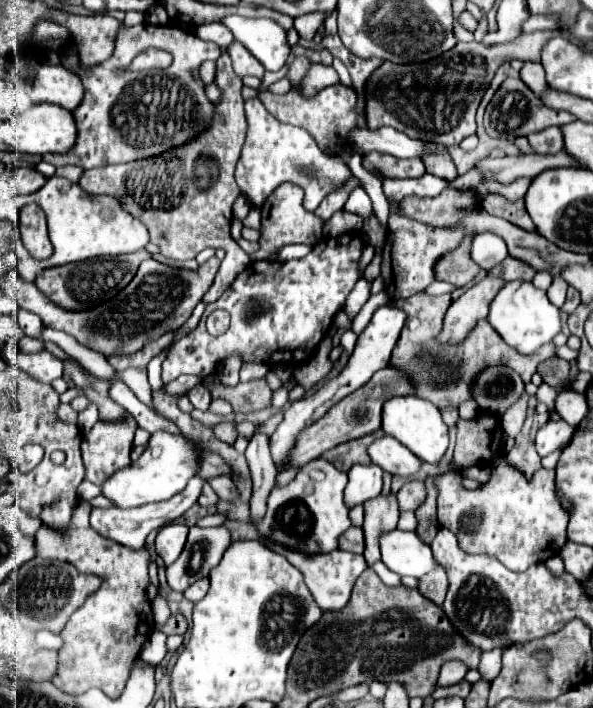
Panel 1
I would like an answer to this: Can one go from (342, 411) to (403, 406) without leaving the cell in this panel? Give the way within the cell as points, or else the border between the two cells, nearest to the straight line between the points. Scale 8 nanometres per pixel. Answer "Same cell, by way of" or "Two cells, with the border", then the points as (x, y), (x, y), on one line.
Two cells, with the border (382, 429), (382, 411), (385, 402), (387, 402), (389, 398), (414, 395)

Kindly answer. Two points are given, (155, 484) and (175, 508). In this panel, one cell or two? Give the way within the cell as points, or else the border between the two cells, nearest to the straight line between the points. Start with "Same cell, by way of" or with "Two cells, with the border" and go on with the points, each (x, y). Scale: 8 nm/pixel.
Two cells, with the border (115, 507), (129, 509), (170, 500), (173, 496), (179, 495), (179, 492), (183, 492), (184, 487), (198, 475)

